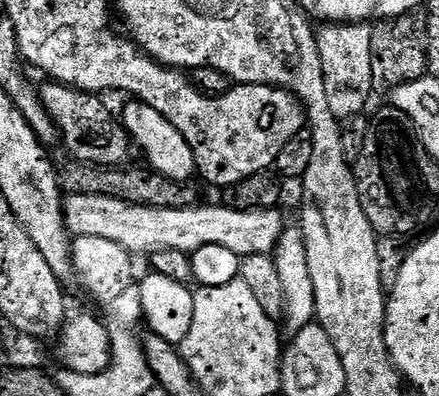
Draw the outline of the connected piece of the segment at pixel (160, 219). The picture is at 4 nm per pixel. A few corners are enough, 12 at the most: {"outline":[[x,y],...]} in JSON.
{"outline":[[70,195],[65,227],[130,254],[272,253],[277,210],[155,210]]}

